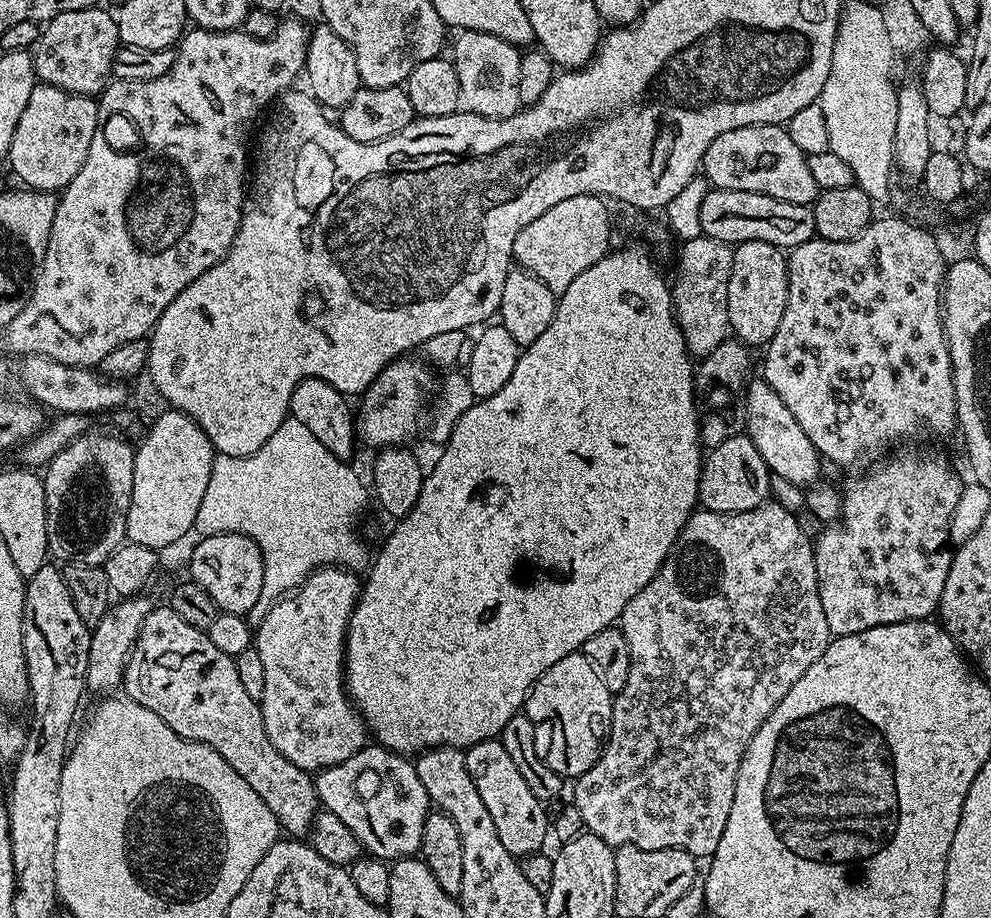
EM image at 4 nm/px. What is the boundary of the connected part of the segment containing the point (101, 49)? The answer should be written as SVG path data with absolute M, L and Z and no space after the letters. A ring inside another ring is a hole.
M103 6L58 14L43 25L40 38L34 45L37 81L41 84L58 86L58 90L66 90L70 94L99 97L113 79L112 59L116 57L116 51L121 46L115 15L111 11L108 13Z

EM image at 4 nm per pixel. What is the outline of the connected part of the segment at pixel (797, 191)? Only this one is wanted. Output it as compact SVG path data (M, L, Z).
M778 124L742 126L714 138L704 155L702 175L712 188L757 192L795 204L811 206L821 193L818 182L810 175L808 157L794 146L787 127Z

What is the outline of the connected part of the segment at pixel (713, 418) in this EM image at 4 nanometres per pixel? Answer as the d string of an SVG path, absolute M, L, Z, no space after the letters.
M735 338L724 340L713 353L701 359L694 368L696 395L702 401L700 443L705 449L717 448L728 436L739 436L745 431L744 397L746 377L752 368L752 356L747 347Z

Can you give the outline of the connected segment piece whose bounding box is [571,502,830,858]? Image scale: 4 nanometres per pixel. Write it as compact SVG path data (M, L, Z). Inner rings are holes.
M765 502L745 512L693 512L686 526L682 526L676 545L668 551L658 574L654 574L647 586L626 602L618 627L626 638L626 646L630 646L630 674L626 674L626 686L615 693L604 751L586 774L575 777L576 789L571 796L578 814L582 814L585 829L602 838L602 842L613 846L629 844L642 850L686 850L697 858L711 858L714 850L718 850L722 830L726 830L726 818L730 818L730 806L734 806L740 763L754 734L758 734L762 722L770 718L774 706L790 694L790 686L794 686L794 682L810 670L811 664L822 658L830 639L826 614L822 611L822 598L818 598L816 550L813 541L798 526L795 516L795 512L788 512L775 502Z

